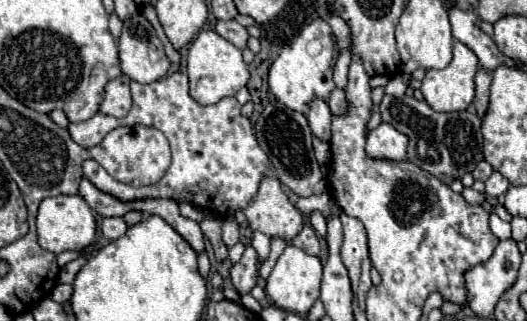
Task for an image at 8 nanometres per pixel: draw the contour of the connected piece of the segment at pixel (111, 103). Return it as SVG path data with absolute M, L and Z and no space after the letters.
M126 75L110 81L104 89L104 99L100 103L100 111L104 115L110 117L124 117L130 107L132 107L132 99L130 99L130 79Z

